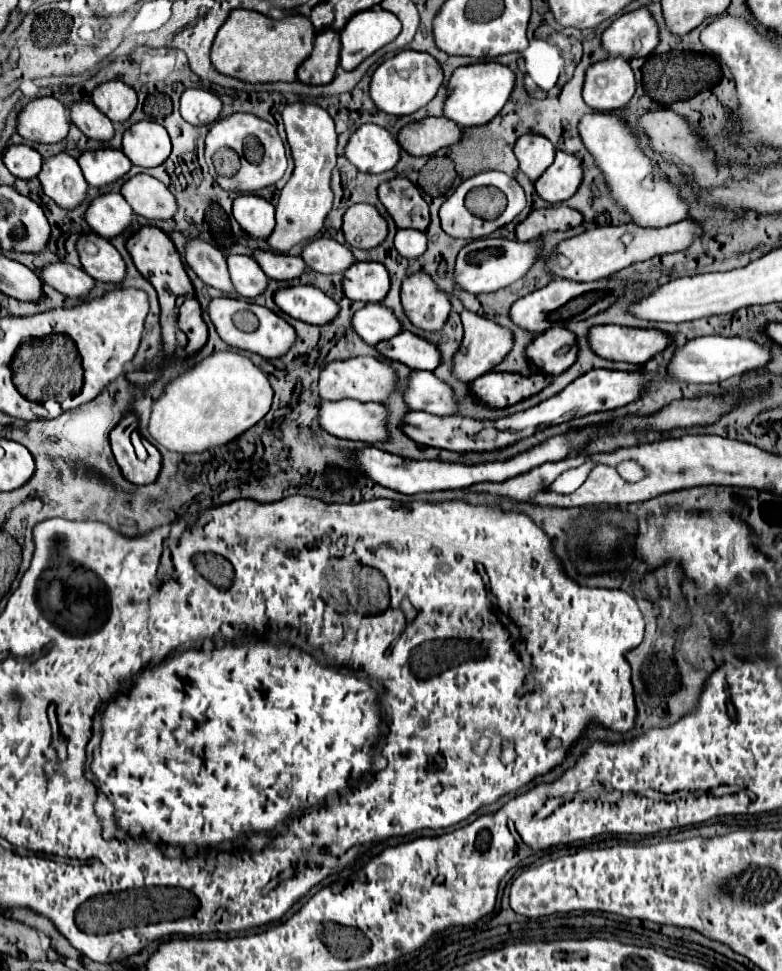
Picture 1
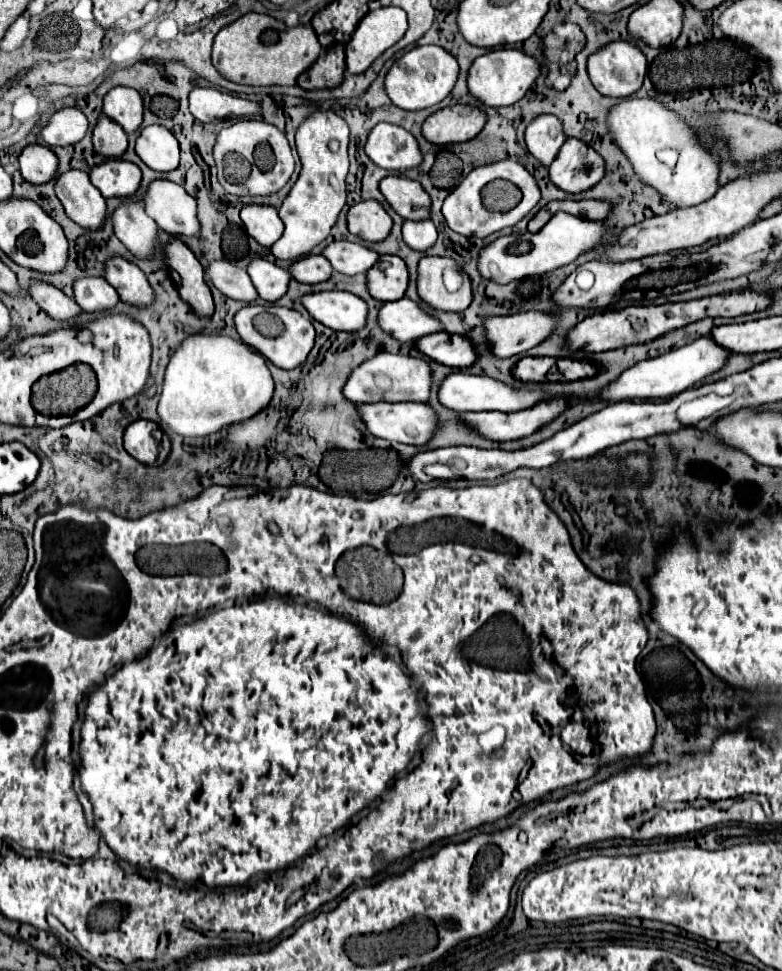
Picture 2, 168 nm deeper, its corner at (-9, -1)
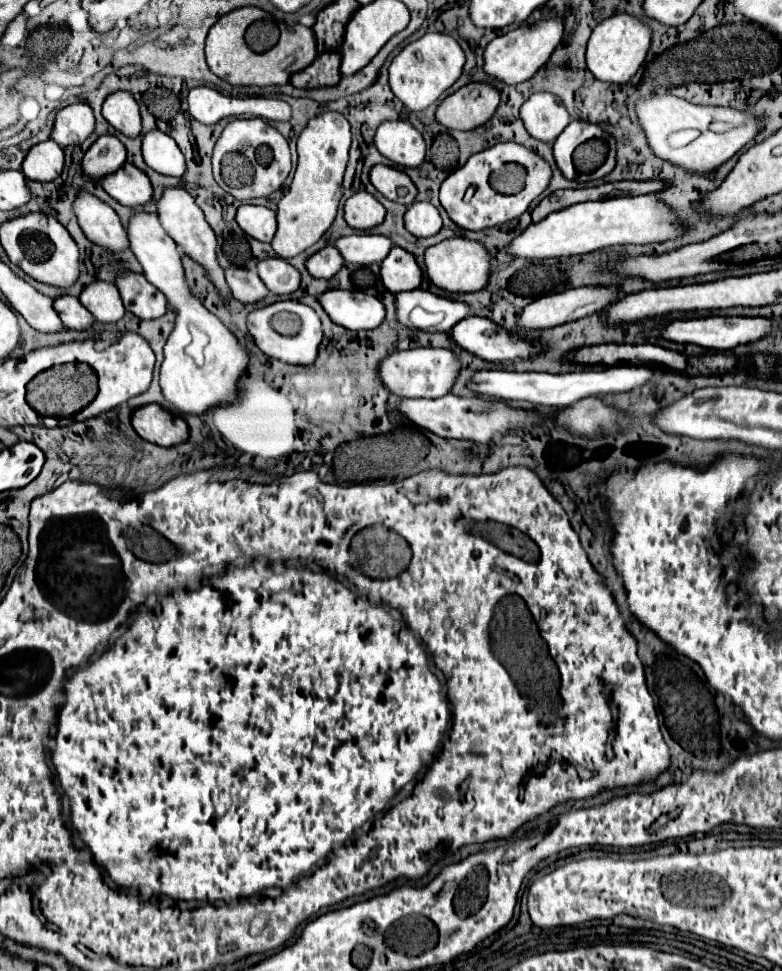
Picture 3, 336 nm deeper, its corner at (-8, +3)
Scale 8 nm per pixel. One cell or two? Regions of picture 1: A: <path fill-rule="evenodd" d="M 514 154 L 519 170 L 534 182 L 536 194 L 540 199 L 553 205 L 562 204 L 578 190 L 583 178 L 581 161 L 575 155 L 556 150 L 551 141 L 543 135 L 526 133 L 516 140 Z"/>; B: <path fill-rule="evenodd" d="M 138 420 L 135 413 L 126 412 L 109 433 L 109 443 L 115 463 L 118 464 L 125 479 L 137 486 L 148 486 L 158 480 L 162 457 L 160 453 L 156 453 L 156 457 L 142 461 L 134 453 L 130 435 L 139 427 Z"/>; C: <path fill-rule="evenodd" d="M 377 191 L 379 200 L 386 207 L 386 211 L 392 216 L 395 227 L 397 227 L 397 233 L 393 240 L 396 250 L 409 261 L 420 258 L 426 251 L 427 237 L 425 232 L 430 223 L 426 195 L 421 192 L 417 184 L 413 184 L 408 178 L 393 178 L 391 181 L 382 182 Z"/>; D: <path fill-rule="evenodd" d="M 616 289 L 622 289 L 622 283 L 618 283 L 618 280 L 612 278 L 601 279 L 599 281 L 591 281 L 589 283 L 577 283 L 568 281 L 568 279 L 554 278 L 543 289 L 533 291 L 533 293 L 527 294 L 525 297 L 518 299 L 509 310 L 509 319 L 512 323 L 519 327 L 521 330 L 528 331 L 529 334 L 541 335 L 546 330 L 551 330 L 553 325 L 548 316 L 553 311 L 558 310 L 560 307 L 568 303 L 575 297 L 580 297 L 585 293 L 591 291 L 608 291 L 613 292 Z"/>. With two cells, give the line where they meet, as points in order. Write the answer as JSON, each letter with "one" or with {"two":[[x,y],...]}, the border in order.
{"A":{"two":[[556,150],[553,161],[535,182]]},"B":"one","C":{"two":[[397,229],[413,228],[424,232]]},"D":"one"}

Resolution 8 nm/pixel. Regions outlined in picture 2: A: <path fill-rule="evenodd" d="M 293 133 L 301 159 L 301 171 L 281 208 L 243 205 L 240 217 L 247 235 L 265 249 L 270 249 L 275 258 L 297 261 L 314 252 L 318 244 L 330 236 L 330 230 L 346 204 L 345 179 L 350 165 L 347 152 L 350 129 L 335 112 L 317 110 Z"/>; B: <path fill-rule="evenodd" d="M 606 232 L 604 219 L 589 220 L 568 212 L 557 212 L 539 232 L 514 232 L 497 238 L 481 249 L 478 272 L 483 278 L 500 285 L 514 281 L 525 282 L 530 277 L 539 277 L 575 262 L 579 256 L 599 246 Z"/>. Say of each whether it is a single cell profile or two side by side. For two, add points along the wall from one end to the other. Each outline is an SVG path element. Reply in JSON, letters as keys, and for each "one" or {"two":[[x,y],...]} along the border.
{"A":{"two":[[278,210],[278,217],[282,222],[283,231],[270,246],[270,249]]},"B":"one"}

